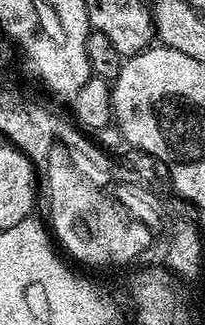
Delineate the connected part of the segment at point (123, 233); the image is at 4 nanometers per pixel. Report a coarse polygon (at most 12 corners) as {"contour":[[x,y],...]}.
{"contour":[[51,163],[60,248],[91,267],[136,262],[155,240]]}

